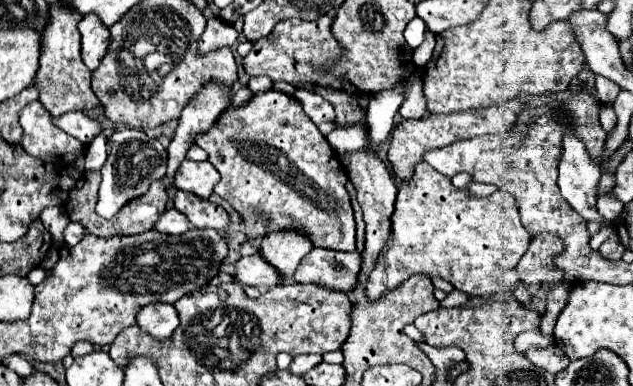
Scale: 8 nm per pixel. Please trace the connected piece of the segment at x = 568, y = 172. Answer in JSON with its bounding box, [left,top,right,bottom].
[558,127,608,223]

